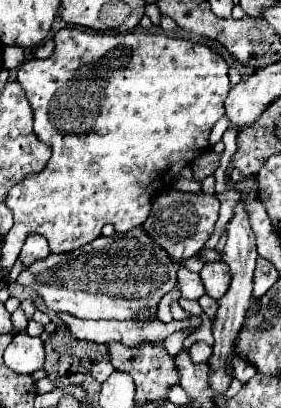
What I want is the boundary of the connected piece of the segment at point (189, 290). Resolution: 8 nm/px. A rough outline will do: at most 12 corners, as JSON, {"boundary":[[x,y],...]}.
{"boundary":[[178,270],[182,298],[198,300],[206,294],[200,276]]}

